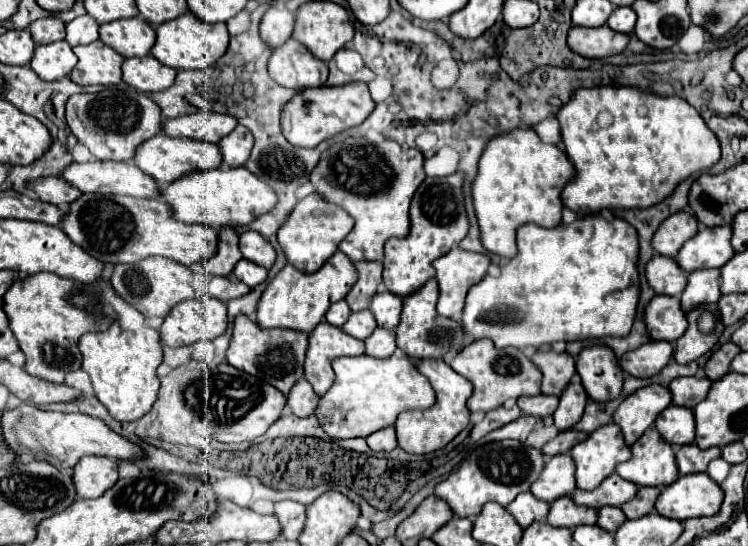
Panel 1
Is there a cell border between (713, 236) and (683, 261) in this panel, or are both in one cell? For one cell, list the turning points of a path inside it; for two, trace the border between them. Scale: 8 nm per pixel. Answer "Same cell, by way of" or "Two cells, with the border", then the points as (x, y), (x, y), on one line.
Same cell, by way of (695, 247)

